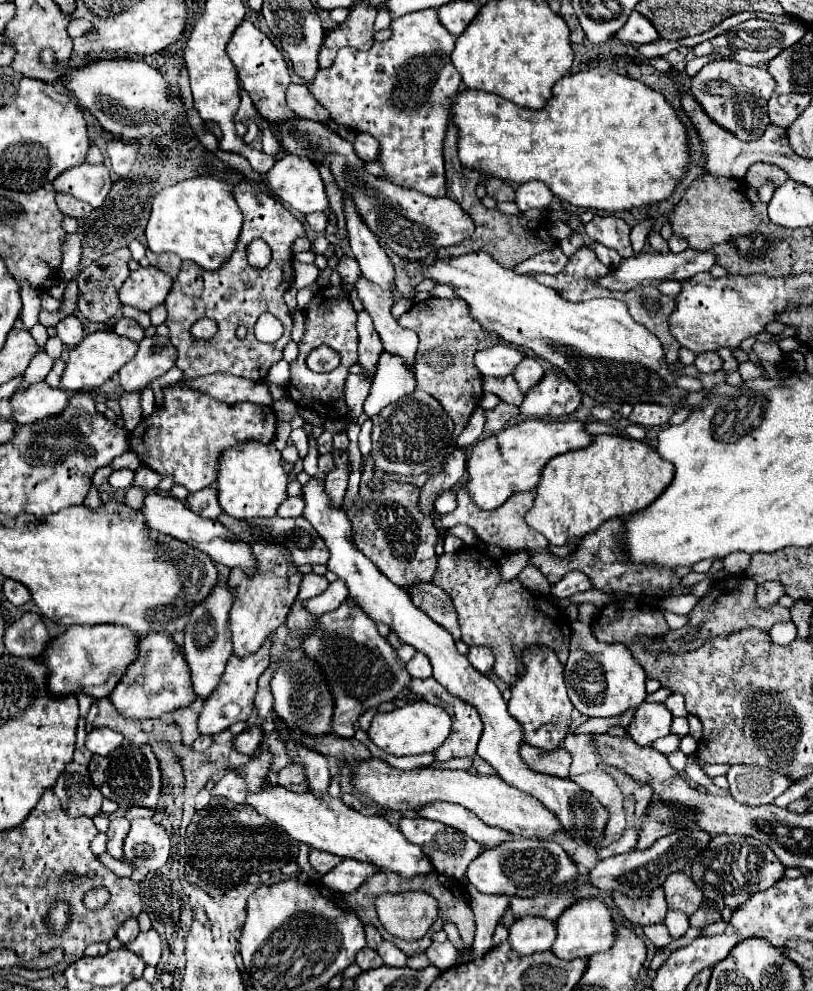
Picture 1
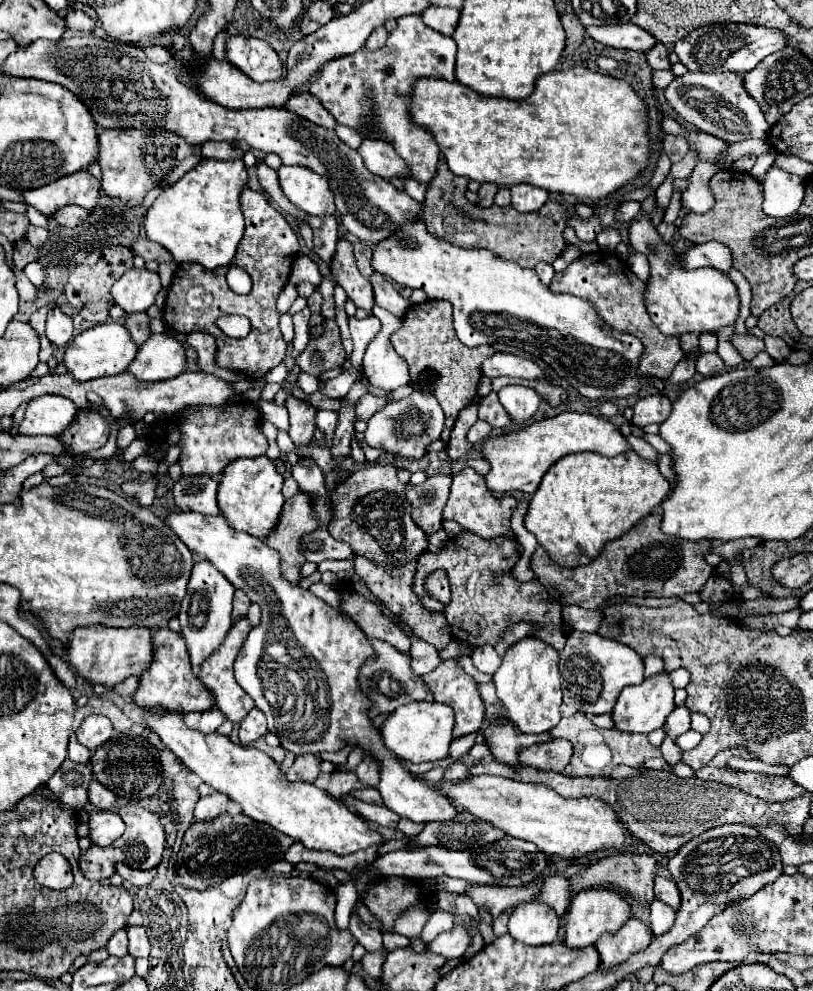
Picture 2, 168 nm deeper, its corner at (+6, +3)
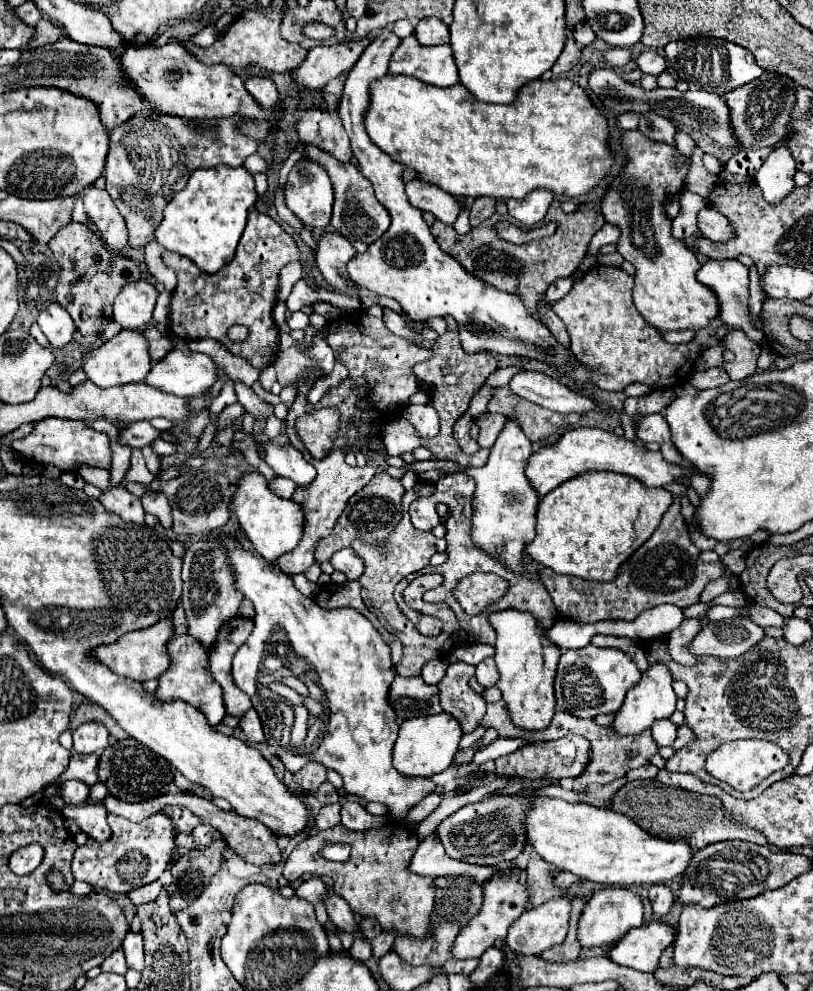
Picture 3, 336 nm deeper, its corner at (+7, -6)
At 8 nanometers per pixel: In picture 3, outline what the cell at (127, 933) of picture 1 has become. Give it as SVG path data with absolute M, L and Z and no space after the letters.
M116 949L102 965L100 965L102 971L106 973L118 973L118 975L126 975L128 967L126 967L126 961L124 961L124 953L122 949Z

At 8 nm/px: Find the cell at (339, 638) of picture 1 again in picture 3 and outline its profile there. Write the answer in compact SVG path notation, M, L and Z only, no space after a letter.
M396 675L390 689L390 705L400 719L412 719L422 715L440 713L440 695L436 685L426 685L422 677Z

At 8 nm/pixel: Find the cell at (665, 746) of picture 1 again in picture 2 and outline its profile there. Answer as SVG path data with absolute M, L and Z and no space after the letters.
M571 630L567 634L567 644L559 660L559 672L563 702L575 706L579 712L585 714L611 714L621 690L645 680L643 660L635 652L631 652L631 648L615 640L607 640L599 634L579 630Z

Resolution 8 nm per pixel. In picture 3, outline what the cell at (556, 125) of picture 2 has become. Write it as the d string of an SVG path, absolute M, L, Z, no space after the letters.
M386 75L372 81L364 127L374 145L394 161L416 171L420 181L460 197L524 199L534 189L578 197L594 189L612 167L606 119L602 111L592 105L584 89L568 79L534 79L518 91L514 103L490 105L476 101L462 83L442 89L422 83L416 77Z

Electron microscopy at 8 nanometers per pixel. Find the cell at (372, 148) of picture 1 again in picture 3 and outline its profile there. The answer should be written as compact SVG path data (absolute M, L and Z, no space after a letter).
M412 179L406 185L406 195L410 205L414 205L420 211L432 213L438 221L446 225L454 225L464 205L450 193L438 189L436 185L422 183L420 179Z

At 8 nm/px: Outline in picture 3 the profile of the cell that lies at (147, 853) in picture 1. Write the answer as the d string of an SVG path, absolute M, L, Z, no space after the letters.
M154 813L142 823L130 823L124 817L108 815L108 825L112 835L104 843L94 843L92 839L86 845L78 847L72 861L72 873L78 881L86 881L96 889L112 893L130 893L142 885L156 881L172 861L174 851L174 825L172 819L164 813Z

